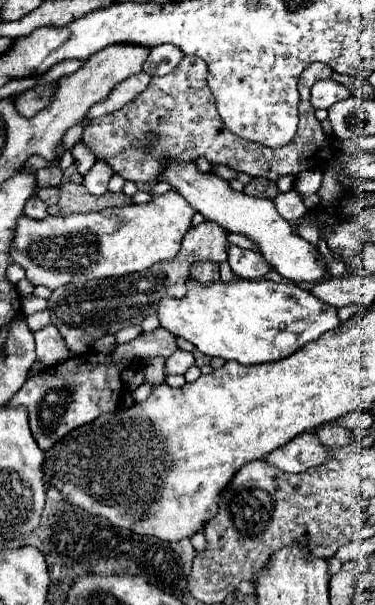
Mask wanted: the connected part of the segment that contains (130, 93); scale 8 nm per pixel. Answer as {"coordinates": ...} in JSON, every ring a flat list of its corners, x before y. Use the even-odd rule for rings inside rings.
{"coordinates":[[139,72,137,76,131,76,127,78,125,82,121,82,107,100,95,104,89,112,87,112,87,118,97,118,97,116,103,116,103,114,109,114,109,112,115,112,119,108,123,108,127,102,131,102,135,96,139,96,147,84,149,84,151,76,145,74,145,72]]}

